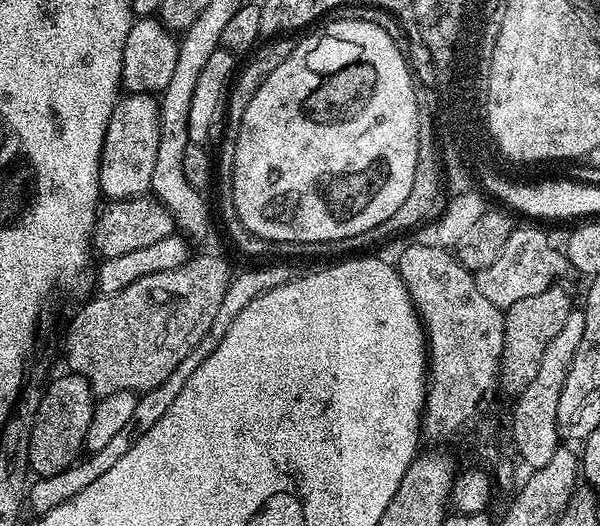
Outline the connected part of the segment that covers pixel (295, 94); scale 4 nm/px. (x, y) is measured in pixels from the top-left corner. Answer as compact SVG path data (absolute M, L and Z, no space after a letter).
M347 17L344 21L330 21L328 20L326 23L323 23L328 23L328 25L320 24L318 27L312 28L306 35L303 35L308 35L308 37L298 38L295 41L295 50L289 55L289 59L285 59L285 63L281 63L281 67L277 67L277 71L273 71L273 75L269 75L269 79L265 79L265 83L261 83L261 87L257 87L257 95L253 95L252 101L249 102L249 107L245 107L245 115L241 119L239 126L234 130L235 138L233 138L233 144L235 150L233 151L233 163L231 164L231 176L229 178L229 184L231 184L231 204L229 205L235 211L237 219L241 219L243 226L254 237L259 237L262 241L280 241L281 243L289 243L296 247L323 244L326 246L328 243L334 243L341 239L356 237L373 227L377 227L377 223L385 223L385 219L389 219L389 215L393 215L393 211L397 211L397 207L401 207L401 203L405 203L405 199L409 199L409 191L413 187L413 175L417 171L418 147L421 142L421 138L418 135L421 108L419 108L418 99L415 98L415 85L411 82L411 69L407 66L406 59L403 58L404 50L401 48L401 45L391 45L391 41L387 41L387 37L383 37L383 33L379 33L379 29L375 29L375 19L365 19L365 21L362 21L359 17Z

